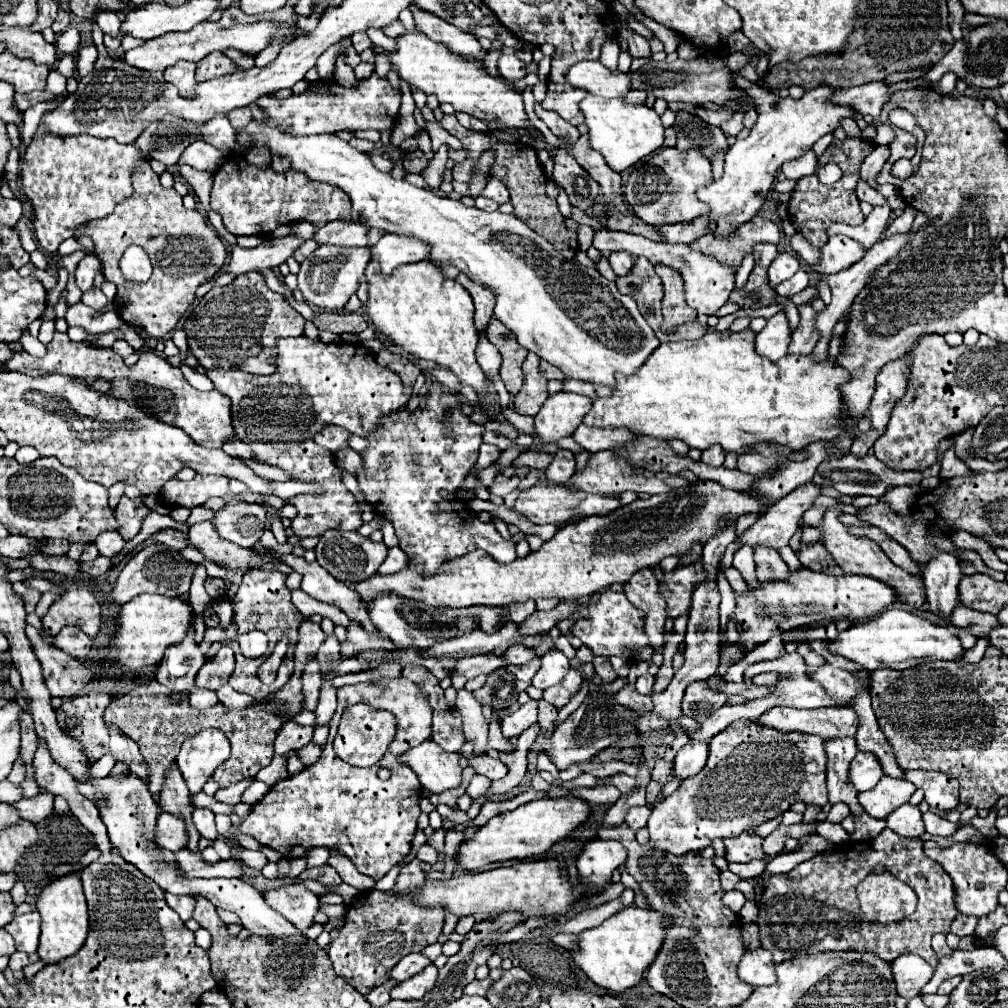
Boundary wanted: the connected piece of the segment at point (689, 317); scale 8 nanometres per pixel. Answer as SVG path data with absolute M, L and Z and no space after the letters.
M656 264L656 274L662 278L664 284L664 300L662 300L664 330L672 330L674 326L696 320L697 312L686 304L684 298L682 274L664 264Z

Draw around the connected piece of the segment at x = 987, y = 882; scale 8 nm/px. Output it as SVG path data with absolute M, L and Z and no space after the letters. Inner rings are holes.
M934 840L924 842L924 852L928 858L936 860L954 882L954 902L960 914L984 916L998 906L998 894L1006 888L1006 868L994 856L994 852L982 842L958 842L950 848L940 848Z

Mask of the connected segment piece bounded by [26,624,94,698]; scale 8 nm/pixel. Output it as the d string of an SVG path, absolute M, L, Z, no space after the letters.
M26 624L26 636L32 644L36 658L42 662L44 678L48 682L48 690L52 696L78 696L84 684L94 676L82 662L64 654L60 648L44 642L42 634Z

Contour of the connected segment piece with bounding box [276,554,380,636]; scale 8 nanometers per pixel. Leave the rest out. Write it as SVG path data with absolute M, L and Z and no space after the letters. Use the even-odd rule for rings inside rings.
M294 554L276 556L276 558L280 558L282 562L286 562L288 566L292 566L296 572L300 572L304 576L302 592L306 592L308 596L312 596L316 600L322 600L322 602L328 602L328 604L340 608L350 620L360 622L368 634L380 636L380 630L376 630L372 626L368 612L362 606L354 588L350 588L342 582L336 582L332 576L328 576L328 572L324 568L318 566L318 562L308 564L302 556L294 556Z

